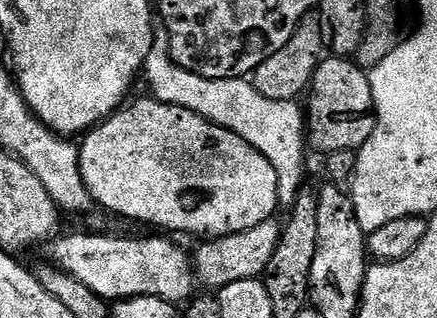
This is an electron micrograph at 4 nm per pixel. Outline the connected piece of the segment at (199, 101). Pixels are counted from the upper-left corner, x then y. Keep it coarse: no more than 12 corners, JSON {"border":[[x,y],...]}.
{"border":[[153,33],[152,98],[202,115],[259,149],[282,208],[305,179],[307,115],[245,79],[204,79]]}

